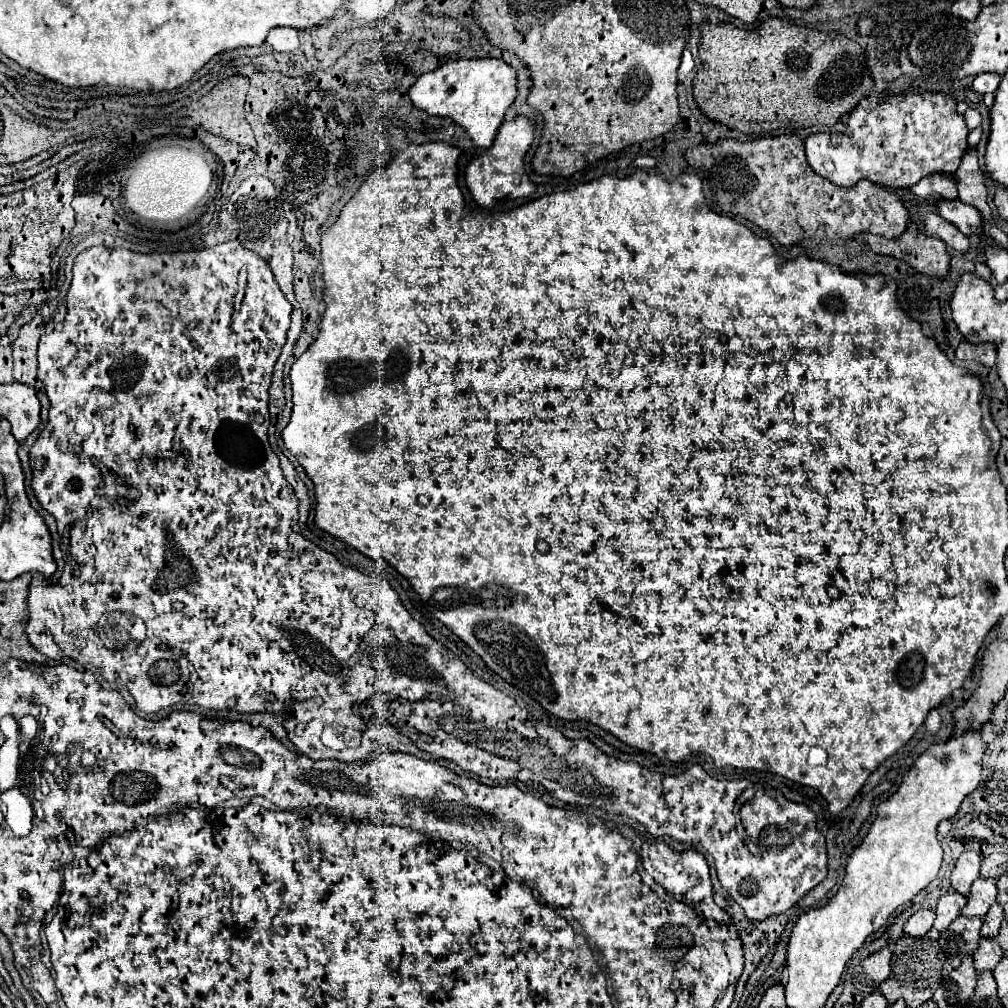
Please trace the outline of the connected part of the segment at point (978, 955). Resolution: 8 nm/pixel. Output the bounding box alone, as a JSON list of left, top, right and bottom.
[973,939,1003,973]

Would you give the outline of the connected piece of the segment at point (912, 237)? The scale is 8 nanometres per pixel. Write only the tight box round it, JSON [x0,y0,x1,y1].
[863,229,951,277]

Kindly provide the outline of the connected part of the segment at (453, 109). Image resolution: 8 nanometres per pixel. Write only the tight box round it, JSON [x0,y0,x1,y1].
[409,59,517,147]

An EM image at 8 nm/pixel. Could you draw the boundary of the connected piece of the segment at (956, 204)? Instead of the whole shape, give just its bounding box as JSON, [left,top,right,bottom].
[937,199,981,235]

